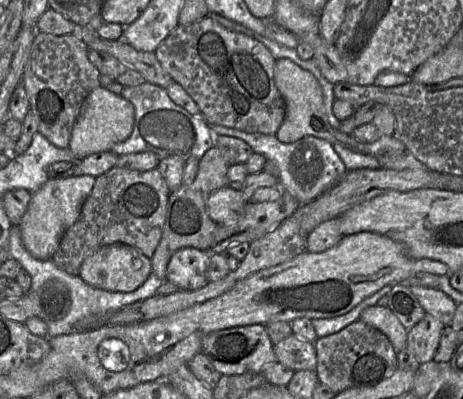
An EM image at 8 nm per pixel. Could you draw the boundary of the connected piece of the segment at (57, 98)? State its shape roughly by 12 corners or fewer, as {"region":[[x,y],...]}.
{"region":[[37,31],[24,67],[37,132],[68,148],[100,87],[88,47]]}

